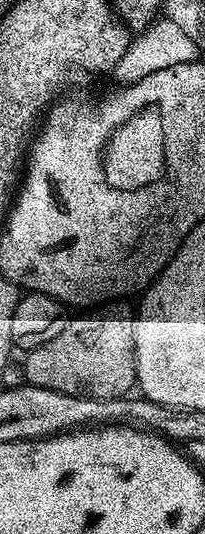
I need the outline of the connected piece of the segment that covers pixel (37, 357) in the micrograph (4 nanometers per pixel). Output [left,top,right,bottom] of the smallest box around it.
[22,310,136,400]

